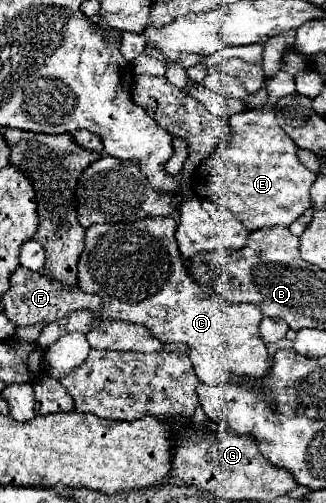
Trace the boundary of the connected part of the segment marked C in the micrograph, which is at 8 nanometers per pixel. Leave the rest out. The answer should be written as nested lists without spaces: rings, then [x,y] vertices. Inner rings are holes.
[[[146,217],[146,219],[130,221],[130,223],[96,223],[96,225],[88,227],[88,229],[86,229],[86,247],[84,247],[84,251],[82,251],[80,259],[78,259],[78,285],[80,285],[80,289],[86,291],[86,293],[94,293],[94,295],[100,295],[100,297],[102,297],[104,307],[102,307],[100,315],[102,315],[104,319],[118,319],[118,321],[128,321],[128,323],[140,323],[140,325],[148,327],[148,329],[152,331],[152,335],[158,337],[158,339],[164,341],[164,343],[182,343],[182,345],[188,345],[188,349],[190,349],[188,355],[190,355],[190,359],[192,359],[194,371],[196,371],[198,379],[200,379],[202,383],[206,383],[206,385],[220,385],[220,383],[226,383],[226,381],[232,379],[232,375],[238,375],[238,377],[242,377],[242,375],[246,375],[246,377],[264,377],[266,371],[270,369],[270,365],[268,365],[266,345],[264,345],[264,341],[262,341],[262,337],[260,337],[260,333],[258,333],[258,325],[260,325],[260,321],[262,321],[260,309],[258,309],[256,305],[252,305],[252,303],[230,305],[230,303],[226,303],[222,297],[218,297],[218,295],[214,297],[214,291],[210,293],[210,289],[204,289],[204,287],[198,285],[198,283],[194,285],[194,281],[192,281],[192,279],[188,277],[188,273],[186,273],[184,259],[182,259],[182,255],[180,255],[178,241],[176,241],[176,237],[174,237],[176,227],[178,227],[178,223],[176,223],[176,219],[172,219],[172,217],[156,217],[156,219],[148,219],[148,217]]]

